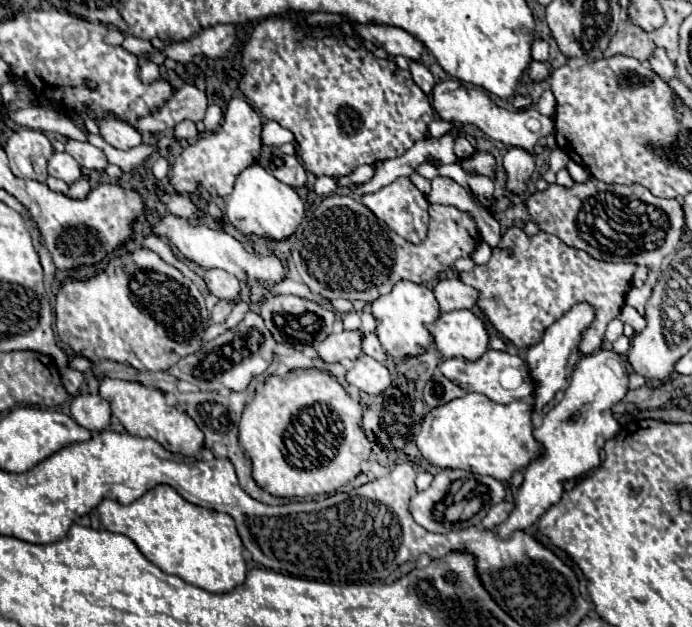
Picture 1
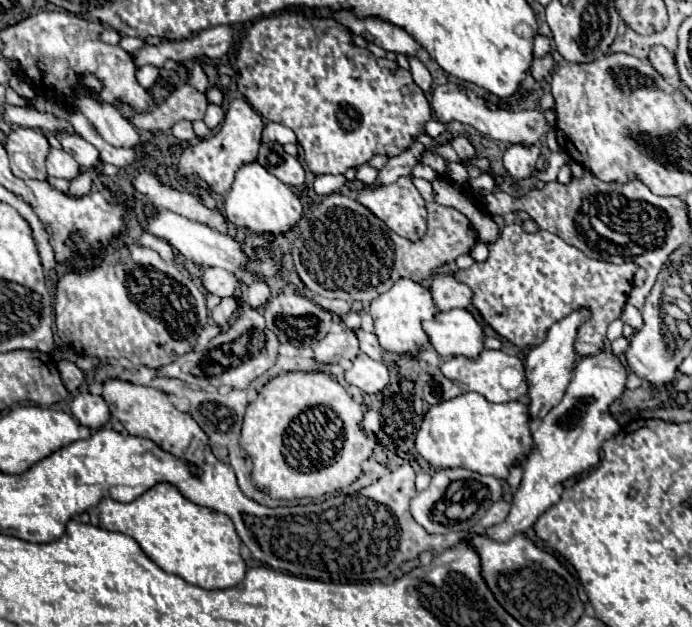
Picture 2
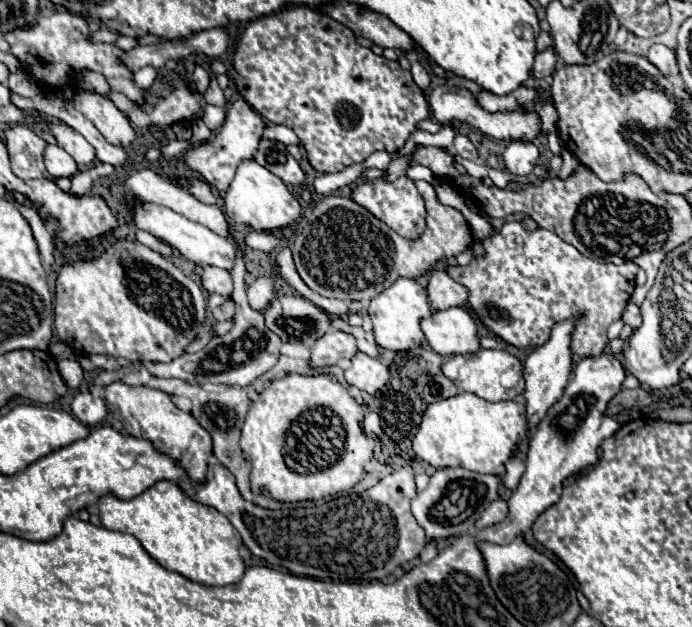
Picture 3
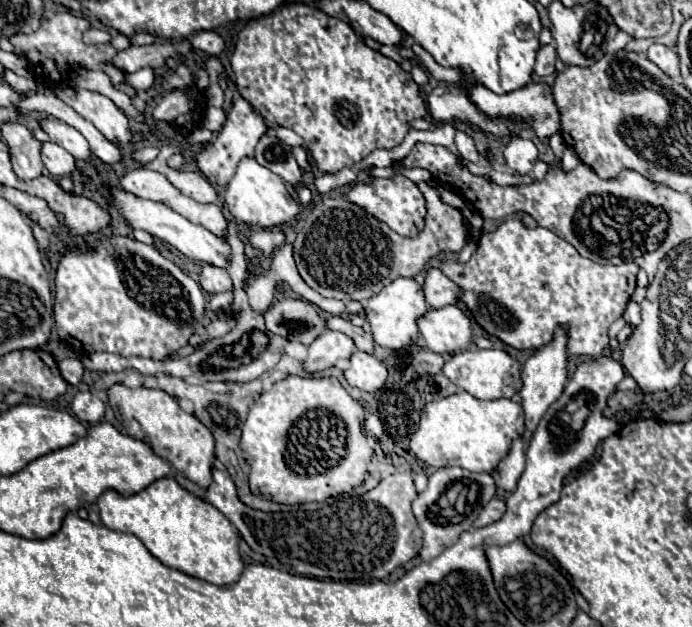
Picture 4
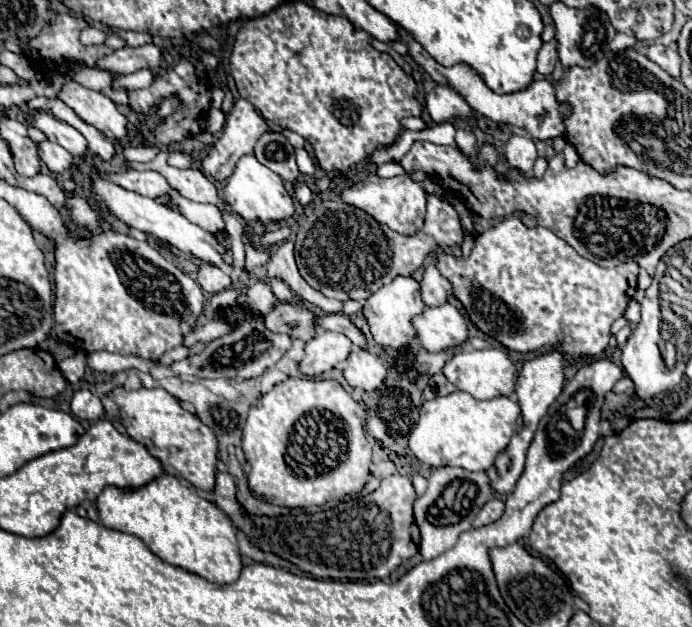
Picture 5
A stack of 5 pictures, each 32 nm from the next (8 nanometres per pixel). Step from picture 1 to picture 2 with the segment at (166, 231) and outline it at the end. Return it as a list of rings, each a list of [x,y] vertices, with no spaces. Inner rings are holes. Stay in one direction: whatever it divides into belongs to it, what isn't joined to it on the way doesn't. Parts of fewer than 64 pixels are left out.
[[[154,208],[144,220],[140,220],[140,226],[146,232],[150,232],[150,234],[162,238],[162,240],[166,240],[186,260],[192,260],[194,264],[204,266],[204,268],[206,266],[218,266],[218,268],[224,268],[228,272],[236,272],[238,266],[242,264],[242,266],[246,266],[252,272],[258,272],[258,276],[262,276],[262,278],[270,278],[270,276],[276,276],[280,272],[280,264],[276,260],[266,258],[262,262],[254,262],[254,260],[250,260],[244,254],[242,246],[232,236],[228,236],[228,234],[224,236],[224,234],[220,234],[220,232],[216,232],[216,230],[212,230],[212,228],[200,224],[200,222],[192,222],[192,220],[188,220],[188,218],[180,216],[180,214],[174,214],[174,212],[166,210],[166,208]]]

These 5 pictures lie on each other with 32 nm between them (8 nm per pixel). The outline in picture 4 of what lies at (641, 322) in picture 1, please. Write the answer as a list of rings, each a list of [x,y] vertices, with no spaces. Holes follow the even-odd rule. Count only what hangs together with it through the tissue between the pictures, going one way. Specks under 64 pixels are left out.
[[[628,302],[628,308],[624,312],[624,320],[630,324],[630,326],[638,326],[640,324],[640,306],[636,302]]]

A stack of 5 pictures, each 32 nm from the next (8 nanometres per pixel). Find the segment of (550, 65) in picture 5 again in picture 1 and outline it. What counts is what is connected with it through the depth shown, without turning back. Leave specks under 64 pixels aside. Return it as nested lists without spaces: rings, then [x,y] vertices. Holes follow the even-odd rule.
[[[532,60],[532,64],[530,64],[530,68],[528,68],[528,74],[530,74],[530,78],[534,80],[534,82],[542,82],[548,74],[550,74],[550,60],[546,60],[546,62],[536,62],[536,60]]]

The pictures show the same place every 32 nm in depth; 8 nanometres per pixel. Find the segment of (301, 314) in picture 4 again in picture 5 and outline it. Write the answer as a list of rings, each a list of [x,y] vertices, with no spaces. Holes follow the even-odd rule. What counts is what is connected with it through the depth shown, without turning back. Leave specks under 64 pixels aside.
[[[278,302],[270,314],[264,316],[264,324],[270,332],[288,334],[294,340],[310,340],[316,326],[316,316],[310,308]]]

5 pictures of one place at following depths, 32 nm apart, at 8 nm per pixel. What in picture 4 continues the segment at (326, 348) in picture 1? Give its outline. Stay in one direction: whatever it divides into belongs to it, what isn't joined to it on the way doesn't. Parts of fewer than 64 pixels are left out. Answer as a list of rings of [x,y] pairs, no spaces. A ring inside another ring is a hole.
[[[324,330],[308,346],[308,358],[304,360],[304,370],[310,374],[328,370],[330,366],[336,366],[338,360],[350,358],[352,352],[354,352],[354,342],[346,334]]]

